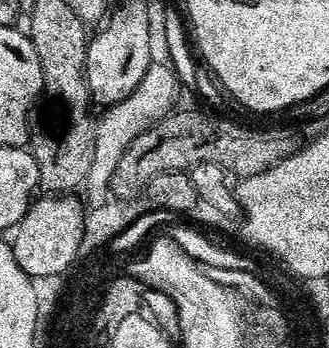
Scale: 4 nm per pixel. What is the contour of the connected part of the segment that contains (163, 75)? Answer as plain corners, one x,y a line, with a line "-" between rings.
153,64
145,72
141,84
137,84
137,88
133,88
133,92
125,96
125,100
114,102
112,106
102,111
103,115
100,118
94,119
96,144
94,145
93,164
89,168
85,181
86,189
97,192
105,184
111,185
111,177
117,168
117,160
125,152
125,148
129,148
132,140
141,136
141,132
148,130
153,123
160,122
161,119
172,113
179,89
181,89
181,83
175,77
175,72
170,65

